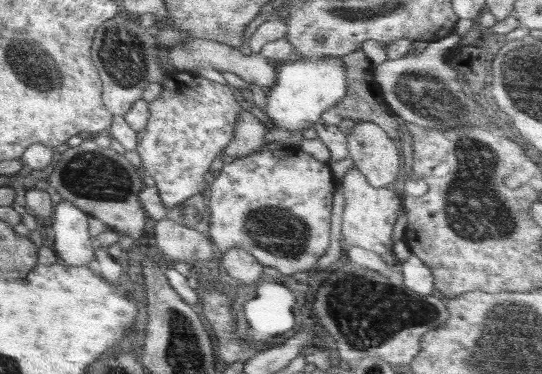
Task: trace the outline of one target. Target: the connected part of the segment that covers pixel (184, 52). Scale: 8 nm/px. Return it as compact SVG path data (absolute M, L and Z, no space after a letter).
M193 38L191 41L183 43L183 45L175 45L175 47L168 49L168 54L171 65L178 72L194 72L199 68L207 69L209 67L209 69L214 69L221 73L234 73L250 85L268 88L276 82L277 69L273 68L260 53L244 55L237 48L209 41L209 39Z

